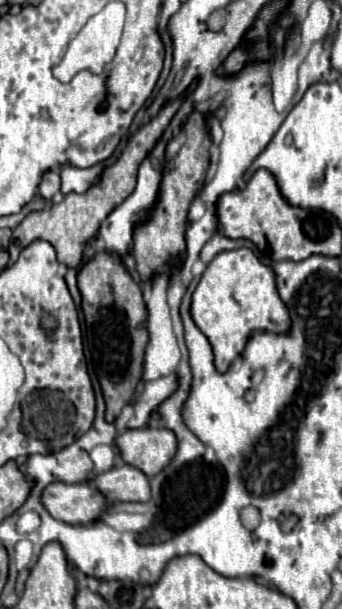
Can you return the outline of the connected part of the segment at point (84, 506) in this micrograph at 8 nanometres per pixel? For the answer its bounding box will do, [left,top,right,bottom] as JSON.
[42,482,108,524]

